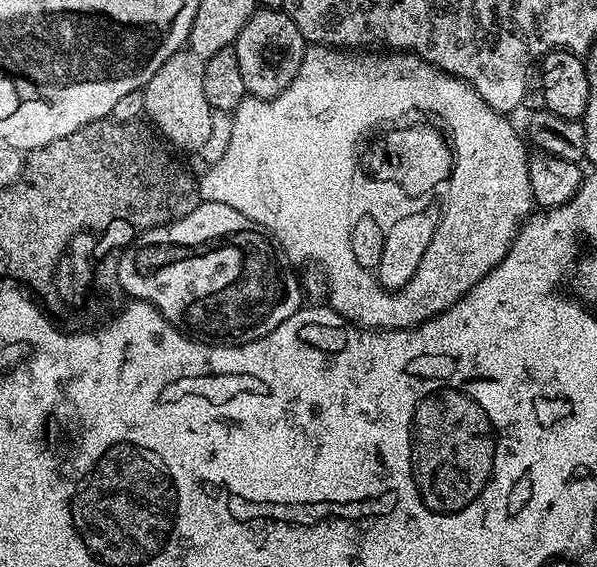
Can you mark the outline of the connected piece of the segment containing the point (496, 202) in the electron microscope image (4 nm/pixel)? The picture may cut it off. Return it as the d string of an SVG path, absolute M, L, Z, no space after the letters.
M310 45L305 50L303 61L299 65L299 71L295 75L294 81L286 90L270 100L246 96L232 114L234 119L232 139L228 142L228 151L224 151L224 159L220 159L220 163L209 166L205 170L206 174L200 177L198 181L198 191L202 201L215 201L216 203L224 203L228 207L236 207L236 211L240 211L240 215L248 215L248 219L263 225L282 249L282 252L286 254L287 261L291 263L310 261L306 263L313 263L321 269L326 278L328 304L346 321L351 321L353 325L361 325L364 329L411 329L413 325L430 321L444 310L451 309L468 290L476 287L476 283L480 283L480 279L484 279L484 275L488 275L488 271L492 271L497 267L500 259L504 259L508 247L512 247L512 243L518 238L518 231L522 227L522 222L531 216L532 210L535 208L532 183L530 182L530 157L528 152L526 153L528 145L520 136L520 133L520 138L518 138L518 133L514 130L513 123L510 122L511 118L507 114L497 113L496 110L492 110L490 113L439 113L439 116L442 116L447 134L452 138L452 164L449 178L444 185L444 190L446 189L446 206L440 209L440 220L434 232L434 238L432 243L428 243L428 251L424 251L424 259L420 259L420 267L416 267L416 273L412 275L412 279L408 279L408 283L404 283L404 287L399 289L385 289L378 281L377 276L371 270L369 273L358 262L358 257L354 254L355 246L347 240L345 208L347 206L347 186L350 186L351 166L354 166L355 146L359 146L359 142L365 140L363 133L369 131L370 126L377 125L379 121L386 121L387 118L397 118L400 114L360 113L358 67L354 69L350 65L350 61L355 61L355 59L364 59L364 51L343 51L341 49L332 49L329 45Z

